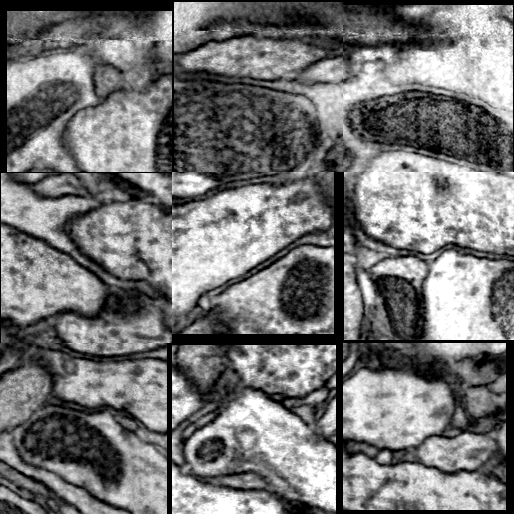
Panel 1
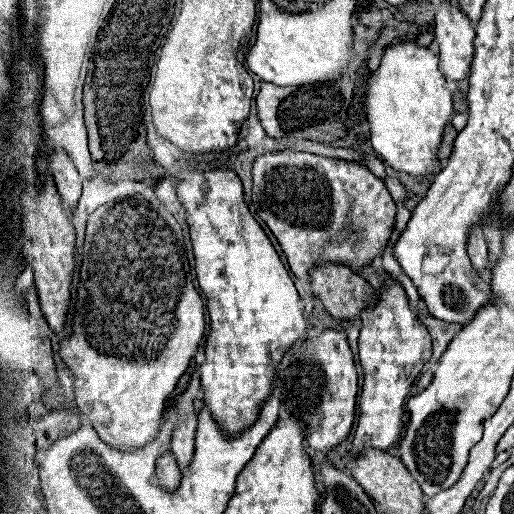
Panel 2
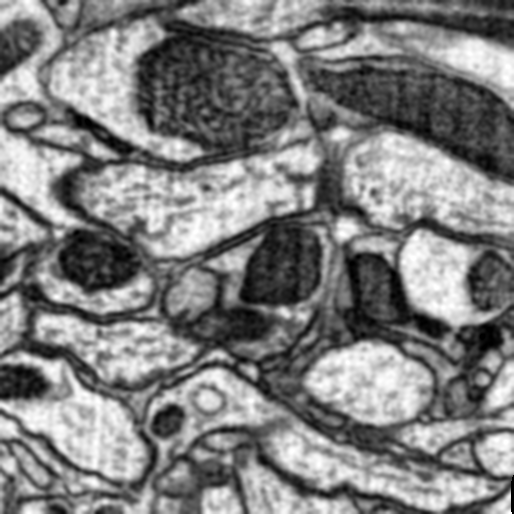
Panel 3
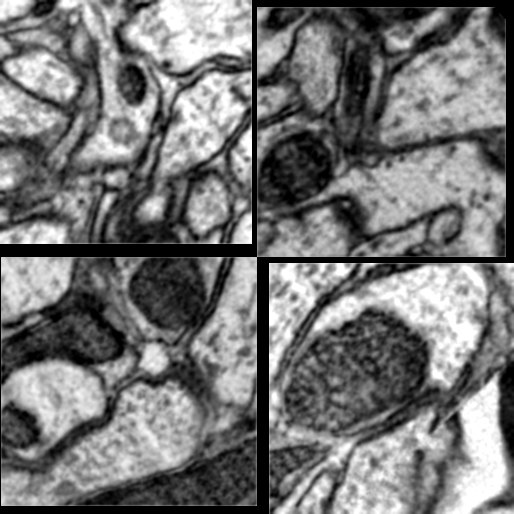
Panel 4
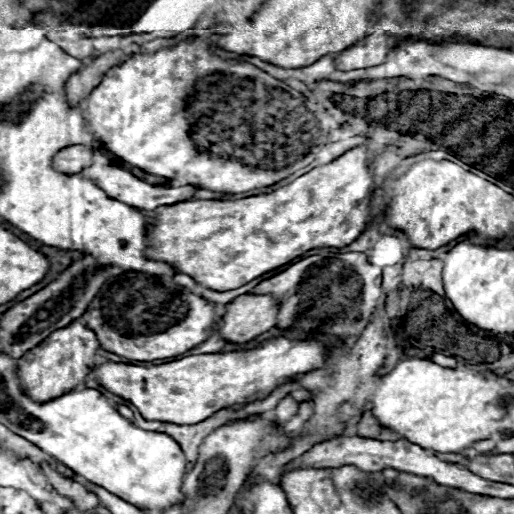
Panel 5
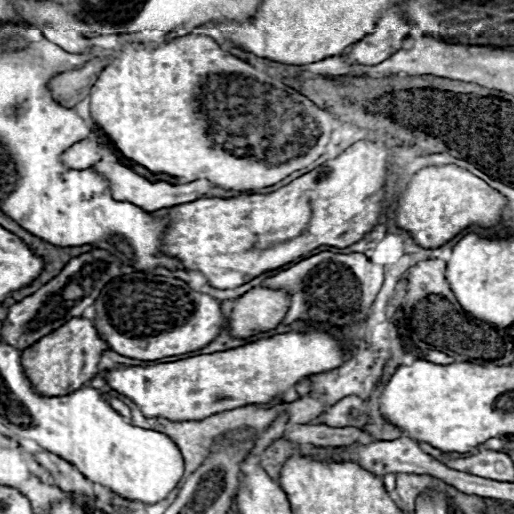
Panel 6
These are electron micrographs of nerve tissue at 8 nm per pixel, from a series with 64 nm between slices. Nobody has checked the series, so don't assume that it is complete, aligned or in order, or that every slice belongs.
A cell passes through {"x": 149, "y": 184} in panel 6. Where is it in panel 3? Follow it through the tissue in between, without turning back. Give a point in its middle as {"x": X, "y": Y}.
{"x": 78, "y": 139}

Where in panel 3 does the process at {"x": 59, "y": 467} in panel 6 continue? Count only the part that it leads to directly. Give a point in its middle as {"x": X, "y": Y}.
{"x": 37, "y": 472}

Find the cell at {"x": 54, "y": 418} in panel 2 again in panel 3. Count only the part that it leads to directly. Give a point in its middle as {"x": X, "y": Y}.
{"x": 66, "y": 4}

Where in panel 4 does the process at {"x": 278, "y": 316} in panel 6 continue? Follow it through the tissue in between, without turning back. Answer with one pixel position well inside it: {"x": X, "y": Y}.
{"x": 206, "y": 205}

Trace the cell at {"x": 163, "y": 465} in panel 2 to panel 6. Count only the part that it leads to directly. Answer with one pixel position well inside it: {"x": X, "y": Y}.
{"x": 83, "y": 156}

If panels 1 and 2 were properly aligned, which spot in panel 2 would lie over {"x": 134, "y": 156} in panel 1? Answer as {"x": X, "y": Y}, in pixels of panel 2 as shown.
{"x": 147, "y": 388}

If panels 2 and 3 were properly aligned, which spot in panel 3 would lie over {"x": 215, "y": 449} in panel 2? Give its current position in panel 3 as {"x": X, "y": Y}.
{"x": 33, "y": 168}

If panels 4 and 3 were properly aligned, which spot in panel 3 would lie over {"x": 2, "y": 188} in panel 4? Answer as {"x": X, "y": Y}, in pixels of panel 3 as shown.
{"x": 332, "y": 448}

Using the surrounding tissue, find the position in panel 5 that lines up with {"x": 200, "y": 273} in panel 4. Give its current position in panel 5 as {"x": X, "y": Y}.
{"x": 293, "y": 286}

